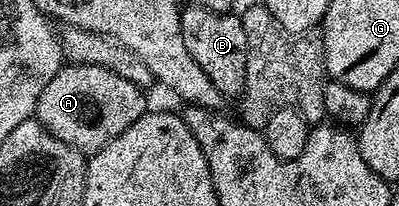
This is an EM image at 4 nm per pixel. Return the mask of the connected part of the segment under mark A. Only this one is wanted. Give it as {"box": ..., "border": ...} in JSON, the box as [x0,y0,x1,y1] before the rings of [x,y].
{"box":[34,63,146,155],"border":[[[68,63],[54,75],[54,79],[50,79],[50,83],[46,83],[34,117],[46,131],[50,131],[50,135],[54,135],[54,139],[62,139],[62,143],[78,152],[91,155],[122,135],[126,127],[146,112],[144,93],[141,86],[122,79],[122,75],[114,75],[114,71],[106,71],[106,67]]]}

